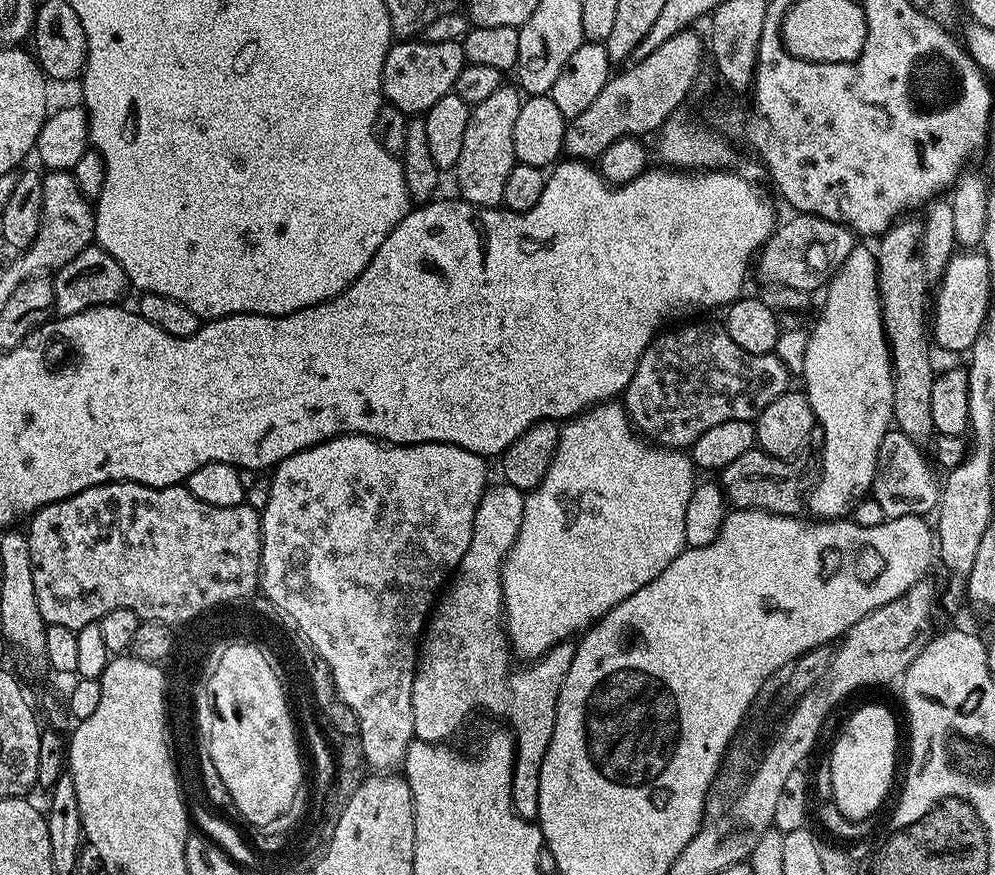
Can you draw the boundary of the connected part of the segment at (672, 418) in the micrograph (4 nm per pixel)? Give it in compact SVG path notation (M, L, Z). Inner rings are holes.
M719 323L688 324L685 328L668 331L661 331L642 354L634 370L634 378L622 394L622 403L633 428L657 445L687 449L698 438L702 438L710 426L731 420L755 421L761 410L774 402L774 398L789 391L788 368L779 360L779 355L770 352L750 354L750 350L742 350L742 346L738 346L738 342L734 342L734 338L730 338L728 331Z

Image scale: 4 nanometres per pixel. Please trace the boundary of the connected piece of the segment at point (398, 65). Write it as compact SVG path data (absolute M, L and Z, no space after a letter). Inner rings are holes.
M416 38L411 42L393 43L386 54L382 74L385 101L405 114L423 114L430 106L434 106L434 102L438 102L438 98L455 89L456 79L465 63L463 43L455 40L426 42Z

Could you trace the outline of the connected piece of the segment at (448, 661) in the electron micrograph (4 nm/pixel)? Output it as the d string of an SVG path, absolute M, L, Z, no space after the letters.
M507 482L499 483L485 487L478 502L478 510L474 514L470 546L466 546L466 554L462 554L460 565L457 566L450 583L443 589L442 595L427 617L426 627L418 645L416 673L412 687L414 736L415 739L424 740L427 744L451 741L451 736L463 726L464 720L470 719L475 712L489 712L492 716L501 716L502 719L508 720L507 727L516 741L516 766L512 773L512 805L522 818L535 821L538 817L538 782L542 782L542 758L546 758L546 750L554 734L558 694L562 690L562 682L566 682L566 674L570 674L570 662L574 662L576 644L572 642L556 644L545 656L525 663L523 665L525 668L515 668L512 665L514 653L506 631L502 570L504 560L514 546L518 530L522 526L525 493Z

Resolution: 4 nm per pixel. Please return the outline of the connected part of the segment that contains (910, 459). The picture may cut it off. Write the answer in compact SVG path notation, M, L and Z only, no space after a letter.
M890 430L878 446L876 473L872 479L871 499L882 506L885 517L922 516L928 512L935 513L940 502L941 485L938 476L931 472L922 453L921 445L915 444L906 434L899 430Z

